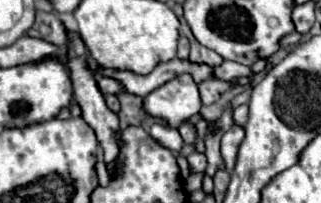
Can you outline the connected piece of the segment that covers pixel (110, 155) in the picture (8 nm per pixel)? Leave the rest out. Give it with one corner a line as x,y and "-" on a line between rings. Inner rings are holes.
71,32
71,44
69,44
69,56
67,56
67,68
71,70
71,80
73,80
73,92
75,92
75,100
79,102
81,110
83,110
83,118
87,120
87,124
95,130
97,134
97,140
103,148
103,154
105,154
105,164
109,168
109,174
115,176
115,166
117,166
117,158
119,158
119,150
123,146
123,138
121,138
121,128
119,128
119,118
105,106
105,100
103,100
103,94
99,92
97,88
97,82
95,82
95,76
89,68
89,52
87,48
83,46
81,38

